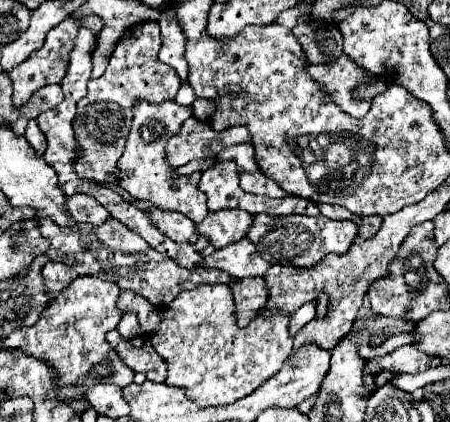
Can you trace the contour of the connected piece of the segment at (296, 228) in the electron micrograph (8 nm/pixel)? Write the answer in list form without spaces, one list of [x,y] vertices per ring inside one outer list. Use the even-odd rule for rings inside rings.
[[[254,215],[248,239],[256,245],[256,251],[270,265],[292,265],[292,267],[312,267],[328,253],[346,253],[356,239],[354,221],[328,221],[328,217],[304,217],[304,215]]]

